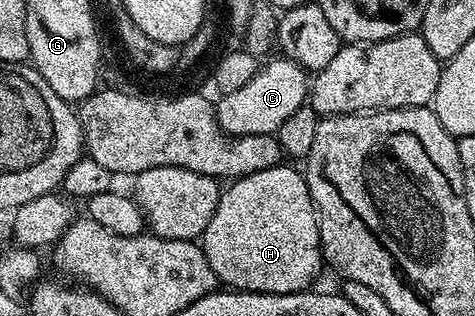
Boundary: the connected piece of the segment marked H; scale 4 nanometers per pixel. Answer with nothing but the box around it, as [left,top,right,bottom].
[200,166,324,294]

